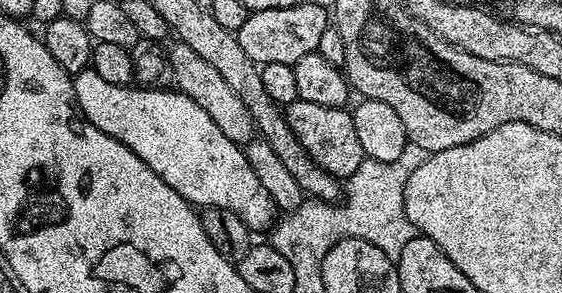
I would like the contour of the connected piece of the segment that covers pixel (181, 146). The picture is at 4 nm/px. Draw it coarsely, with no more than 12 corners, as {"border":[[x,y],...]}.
{"border":[[73,76],[81,113],[250,230],[273,199],[187,94]]}

